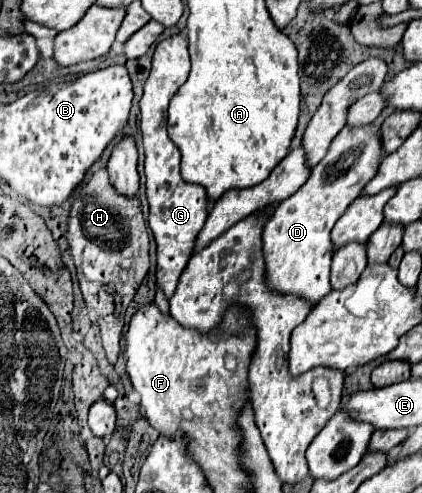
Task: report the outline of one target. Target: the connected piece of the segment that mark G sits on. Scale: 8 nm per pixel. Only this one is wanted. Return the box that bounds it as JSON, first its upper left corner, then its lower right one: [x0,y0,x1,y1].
[141,35,209,297]

